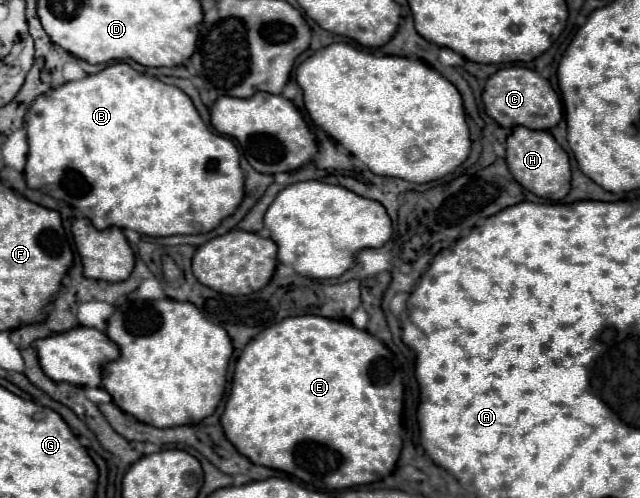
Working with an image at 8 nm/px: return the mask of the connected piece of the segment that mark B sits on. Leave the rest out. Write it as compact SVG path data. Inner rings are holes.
M117 62L107 66L105 70L97 74L89 74L81 80L67 82L63 86L57 86L49 90L47 94L41 94L29 108L29 120L25 124L27 140L29 140L29 154L27 154L27 166L25 166L25 180L29 188L41 190L53 198L59 198L67 202L69 206L77 208L83 216L87 216L95 228L103 230L109 226L135 230L145 236L175 236L175 234L205 234L217 228L225 218L229 218L237 206L243 200L245 194L245 178L243 170L239 166L239 150L233 144L231 138L225 138L221 134L215 134L207 128L207 124L201 120L199 112L195 110L191 98L181 92L177 86L169 86L157 78L147 78L143 74L137 74L129 64Z

